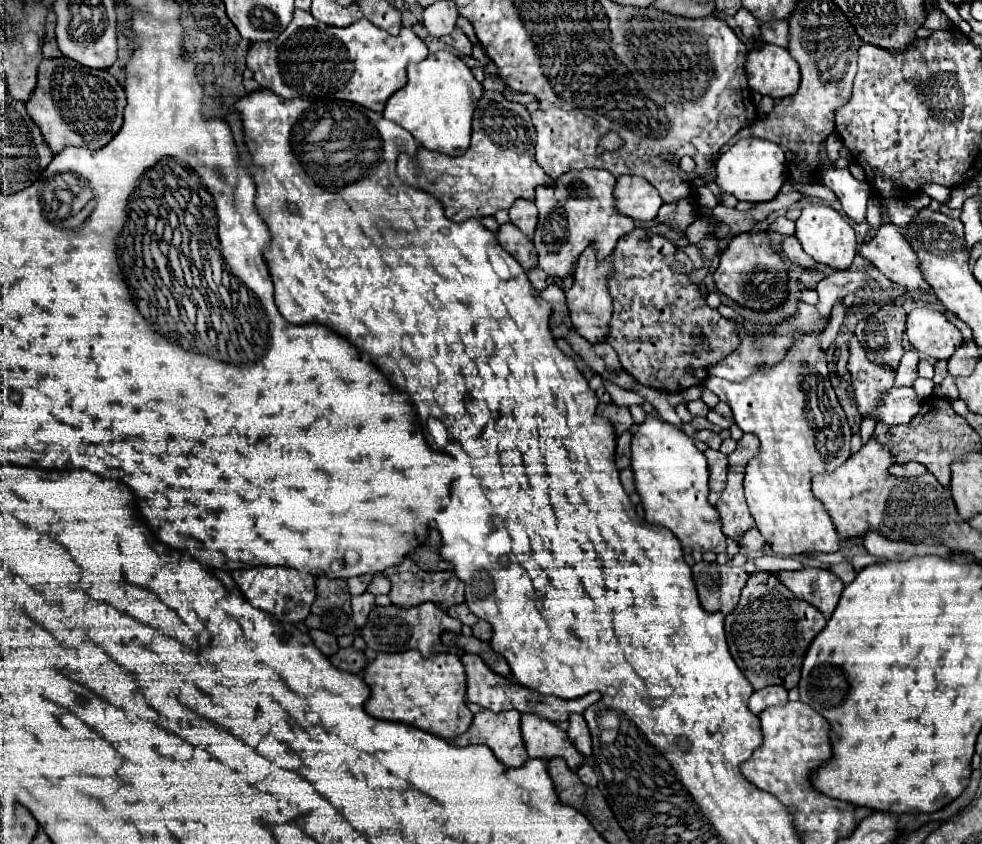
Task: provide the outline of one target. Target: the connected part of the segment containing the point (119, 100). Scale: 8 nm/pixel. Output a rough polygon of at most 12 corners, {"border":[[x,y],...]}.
{"border":[[41,61],[25,105],[53,155],[105,147],[127,99],[107,71]]}

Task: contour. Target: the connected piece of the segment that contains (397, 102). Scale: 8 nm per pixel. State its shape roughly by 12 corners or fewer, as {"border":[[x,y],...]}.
{"border":[[453,53],[407,67],[383,117],[421,147],[471,145],[483,85]]}

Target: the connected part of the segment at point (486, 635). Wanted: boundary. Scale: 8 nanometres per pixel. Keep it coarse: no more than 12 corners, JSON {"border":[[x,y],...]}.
{"border":[[487,621],[473,627],[473,635],[481,641],[489,641],[493,629]]}

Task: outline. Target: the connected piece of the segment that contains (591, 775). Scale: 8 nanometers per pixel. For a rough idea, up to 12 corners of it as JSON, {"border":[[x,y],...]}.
{"border":[[581,765],[577,775],[585,785],[595,787],[597,775],[589,765]]}

